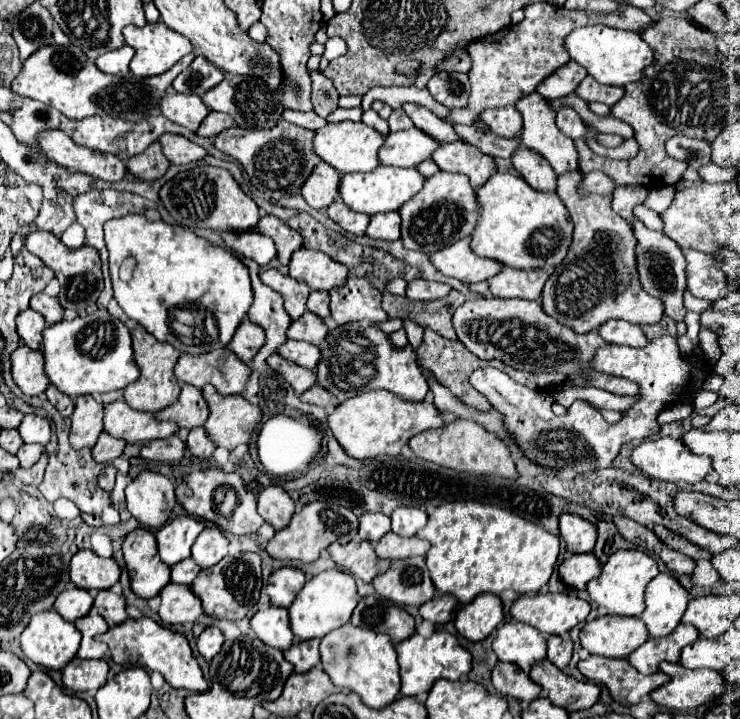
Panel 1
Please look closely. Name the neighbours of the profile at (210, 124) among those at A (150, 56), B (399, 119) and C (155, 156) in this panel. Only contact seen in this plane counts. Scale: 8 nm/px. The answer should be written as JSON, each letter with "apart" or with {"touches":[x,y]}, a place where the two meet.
{"A":"apart","B":"apart","C":"apart"}

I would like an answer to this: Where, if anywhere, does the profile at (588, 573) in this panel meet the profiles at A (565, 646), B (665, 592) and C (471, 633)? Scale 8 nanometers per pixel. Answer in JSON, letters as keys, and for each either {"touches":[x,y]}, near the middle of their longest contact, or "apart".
{"A":"apart","B":"apart","C":"apart"}

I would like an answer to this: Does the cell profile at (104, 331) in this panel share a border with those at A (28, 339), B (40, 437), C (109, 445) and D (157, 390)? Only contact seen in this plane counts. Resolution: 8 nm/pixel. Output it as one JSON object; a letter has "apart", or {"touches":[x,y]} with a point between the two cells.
{"A":{"touches":[42,337]},"B":"apart","C":"apart","D":{"touches":[134,361]}}

